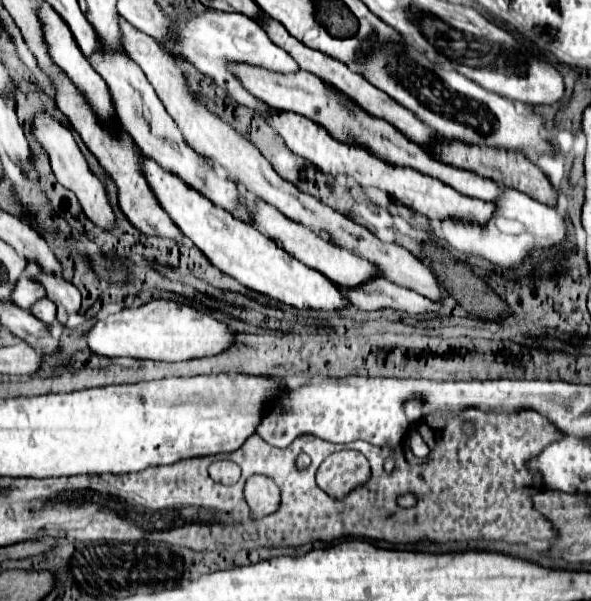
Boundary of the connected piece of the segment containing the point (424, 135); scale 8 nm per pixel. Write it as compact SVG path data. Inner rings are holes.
M264 17L264 19L260 21L260 25L262 25L262 29L266 29L266 33L270 33L270 39L272 39L274 43L282 45L282 49L286 49L286 51L298 61L300 69L306 69L306 71L318 75L322 81L326 81L326 83L330 83L332 87L336 87L336 89L340 89L342 93L346 93L346 95L348 95L350 99L354 99L366 113L388 121L390 125L394 125L398 131L402 131L406 137L410 137L410 141L418 143L420 147L432 145L432 143L436 141L436 133L434 133L430 127L422 125L422 121L418 121L418 117L414 117L414 113L410 113L406 107L398 105L398 103L396 103L394 99L390 99L384 91L380 91L380 89L374 87L370 81L366 81L360 73L352 71L348 65L342 65L340 61L334 61L332 57L326 57L324 53L318 53L318 51L314 51L314 49L302 45L300 41L294 41L294 37L290 37L290 33L286 33L286 29L282 29L282 25L278 25L278 21L274 21L274 19L270 19L270 17Z

